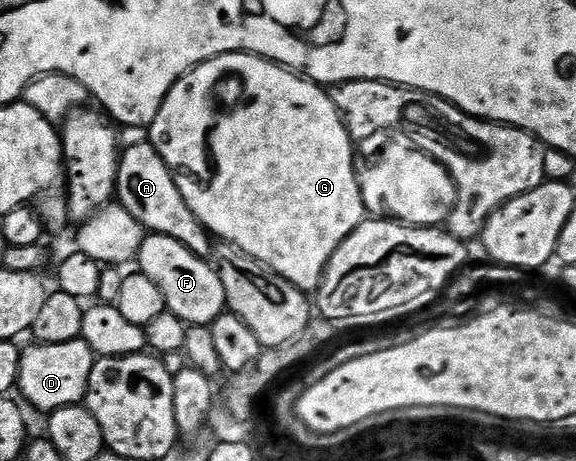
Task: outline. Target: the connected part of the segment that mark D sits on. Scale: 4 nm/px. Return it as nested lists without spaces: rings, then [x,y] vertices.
[[[82,340],[60,344],[32,344],[20,356],[18,390],[36,410],[51,412],[58,408],[81,405],[88,397],[90,372],[97,355]]]

